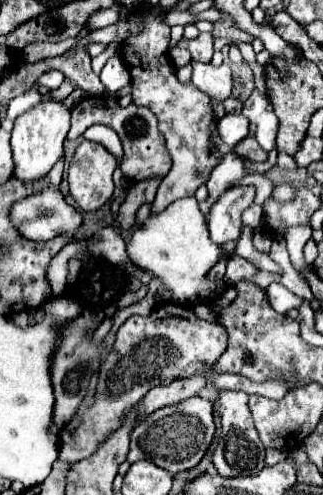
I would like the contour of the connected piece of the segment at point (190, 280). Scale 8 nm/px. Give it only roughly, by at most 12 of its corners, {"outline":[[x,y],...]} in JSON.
{"outline":[[196,197],[150,215],[126,247],[136,267],[206,303],[225,282],[206,273],[226,255]]}

